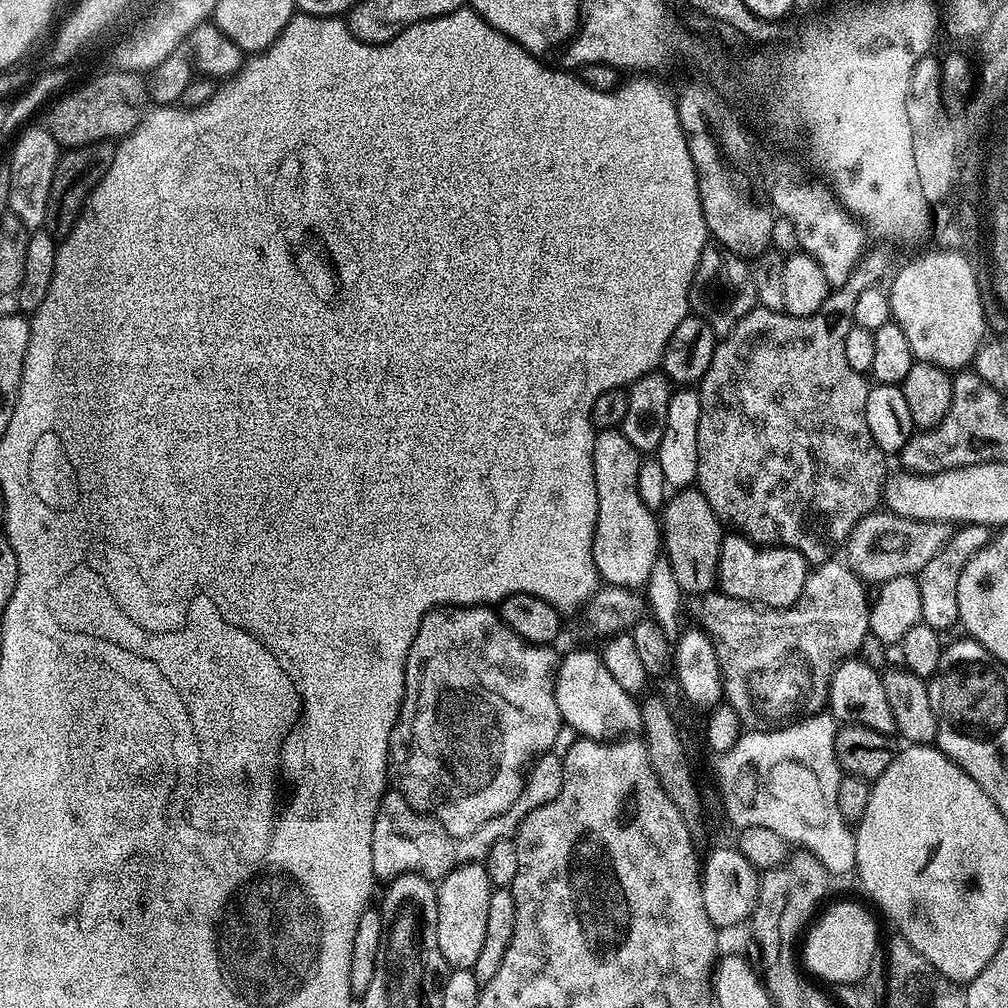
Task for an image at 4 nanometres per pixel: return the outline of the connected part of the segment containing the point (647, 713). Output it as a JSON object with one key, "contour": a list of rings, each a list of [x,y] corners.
{"contour":[[[647,696],[639,701],[639,706],[642,739],[646,746],[648,761],[662,790],[666,790],[666,798],[670,798],[670,802],[678,806],[678,814],[682,814],[682,822],[686,822],[686,830],[690,830],[692,843],[697,849],[707,849],[709,847],[708,824],[704,821],[704,800],[700,797],[700,788],[696,785],[696,776],[692,773],[692,766],[688,762],[688,754],[684,750],[680,730],[676,726],[671,710],[668,709],[667,702],[660,696]]]}

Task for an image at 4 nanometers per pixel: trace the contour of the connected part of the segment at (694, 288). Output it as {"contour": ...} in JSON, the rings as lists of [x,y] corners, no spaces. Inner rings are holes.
{"contour":[[[709,242],[698,258],[698,266],[694,270],[694,278],[688,287],[688,306],[695,315],[702,317],[717,338],[723,338],[738,326],[738,322],[751,308],[757,307],[757,277],[748,269],[749,261],[736,256],[730,250]]]}

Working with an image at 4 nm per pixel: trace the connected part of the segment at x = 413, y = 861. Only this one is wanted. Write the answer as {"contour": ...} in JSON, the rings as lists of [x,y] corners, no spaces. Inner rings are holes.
{"contour":[[[551,751],[544,753],[543,756],[536,757],[526,773],[526,779],[522,786],[522,794],[518,794],[518,799],[515,800],[514,806],[510,806],[510,810],[498,814],[498,818],[490,818],[490,822],[478,826],[478,830],[474,830],[474,834],[466,834],[465,836],[451,836],[437,820],[432,819],[431,816],[425,816],[424,813],[418,810],[414,810],[410,806],[410,802],[406,802],[406,798],[401,792],[395,790],[385,791],[382,802],[378,806],[378,814],[374,818],[374,834],[370,842],[373,877],[377,881],[384,880],[383,882],[391,882],[398,876],[405,876],[406,873],[413,872],[419,876],[426,876],[429,880],[436,882],[444,877],[447,872],[452,872],[455,868],[460,867],[461,864],[475,864],[487,861],[487,856],[503,840],[511,841],[515,837],[516,831],[520,829],[522,822],[526,818],[526,814],[534,814],[534,810],[538,810],[538,806],[546,806],[546,802],[558,798],[563,785],[563,756],[559,756],[557,752]]]}

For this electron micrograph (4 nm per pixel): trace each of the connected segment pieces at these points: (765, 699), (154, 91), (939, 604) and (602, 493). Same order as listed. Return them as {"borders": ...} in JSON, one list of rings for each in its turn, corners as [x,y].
{"borders":[[[[833,558],[826,561],[825,564],[817,564],[809,571],[806,578],[806,586],[802,590],[802,594],[788,608],[766,608],[749,604],[747,600],[739,600],[738,598],[730,598],[724,595],[719,590],[705,592],[699,597],[700,600],[696,604],[696,620],[705,634],[712,640],[714,650],[718,654],[718,666],[720,667],[720,681],[724,684],[723,699],[726,703],[737,712],[741,725],[745,729],[754,732],[775,732],[784,727],[786,724],[791,724],[803,717],[805,713],[812,714],[825,711],[828,703],[828,691],[830,690],[830,682],[832,681],[832,671],[835,670],[841,660],[846,660],[857,655],[856,652],[864,644],[864,639],[869,639],[870,633],[868,630],[868,610],[870,607],[870,592],[866,587],[865,581],[861,580],[848,569],[847,563],[841,562],[839,559]]],[[[205,22],[197,26],[190,35],[188,35],[180,45],[174,50],[174,54],[170,54],[170,58],[166,58],[166,62],[162,62],[146,76],[146,96],[151,103],[156,106],[172,106],[177,103],[182,94],[182,90],[186,90],[186,86],[190,86],[190,82],[197,77],[200,78],[227,78],[233,76],[239,68],[244,65],[246,54],[234,42],[230,42],[230,38],[226,38],[226,34],[222,34],[222,30],[217,28],[215,23]]],[[[959,525],[953,531],[952,537],[944,543],[942,550],[938,550],[938,554],[934,554],[934,558],[930,558],[930,562],[926,562],[926,566],[922,566],[922,570],[916,576],[918,591],[922,594],[921,621],[930,625],[935,632],[944,634],[947,633],[947,628],[957,627],[960,619],[958,614],[958,578],[962,574],[966,562],[970,562],[970,558],[974,558],[974,554],[978,554],[978,550],[985,548],[989,539],[989,525]]],[[[605,428],[596,433],[592,457],[594,486],[598,490],[598,518],[592,539],[597,577],[613,588],[643,589],[650,578],[650,569],[654,567],[654,558],[662,555],[662,528],[657,513],[648,508],[646,502],[642,502],[642,494],[638,494],[638,470],[642,463],[642,453],[630,446],[630,438],[626,438],[619,428]]]]}

